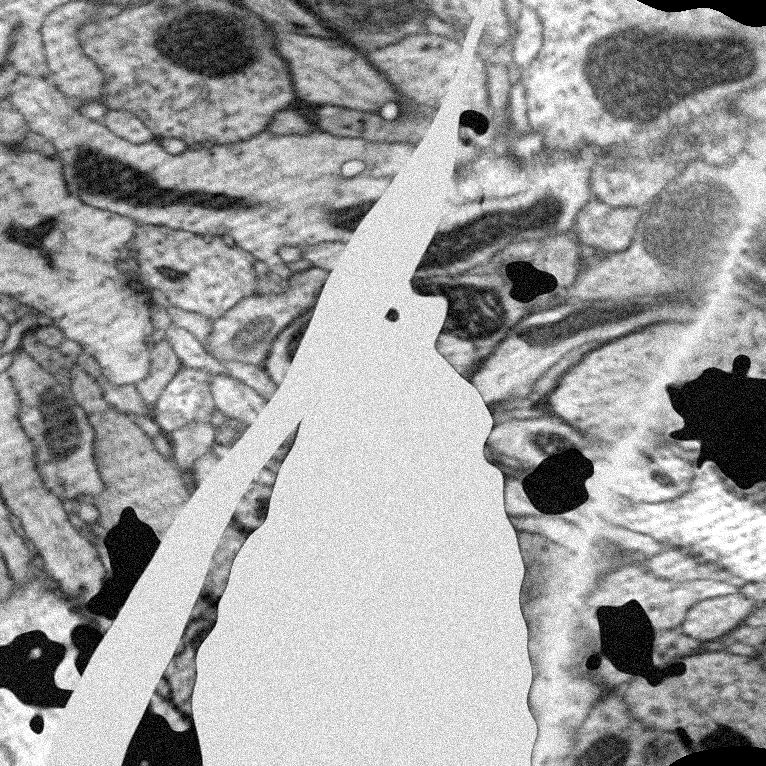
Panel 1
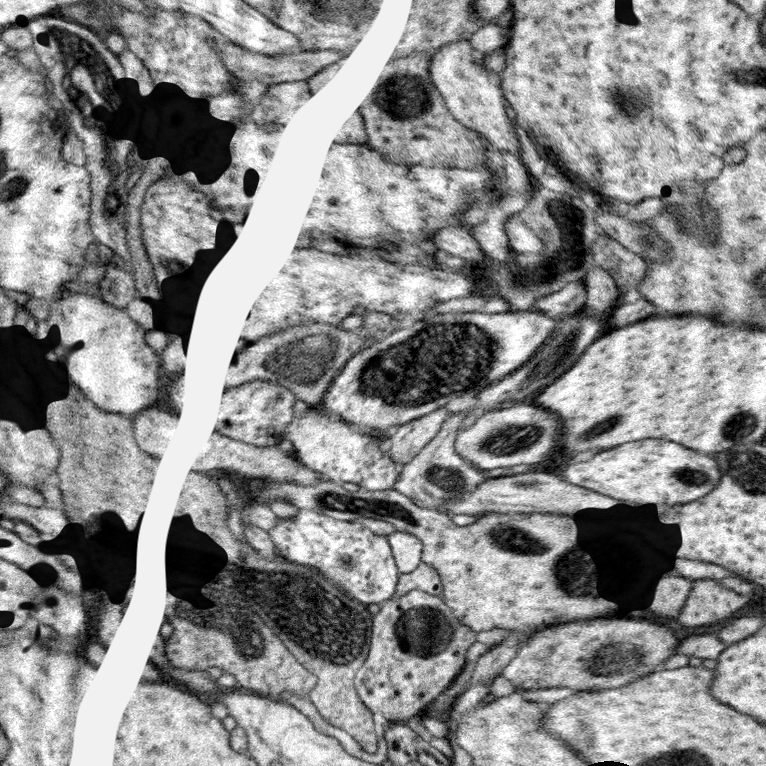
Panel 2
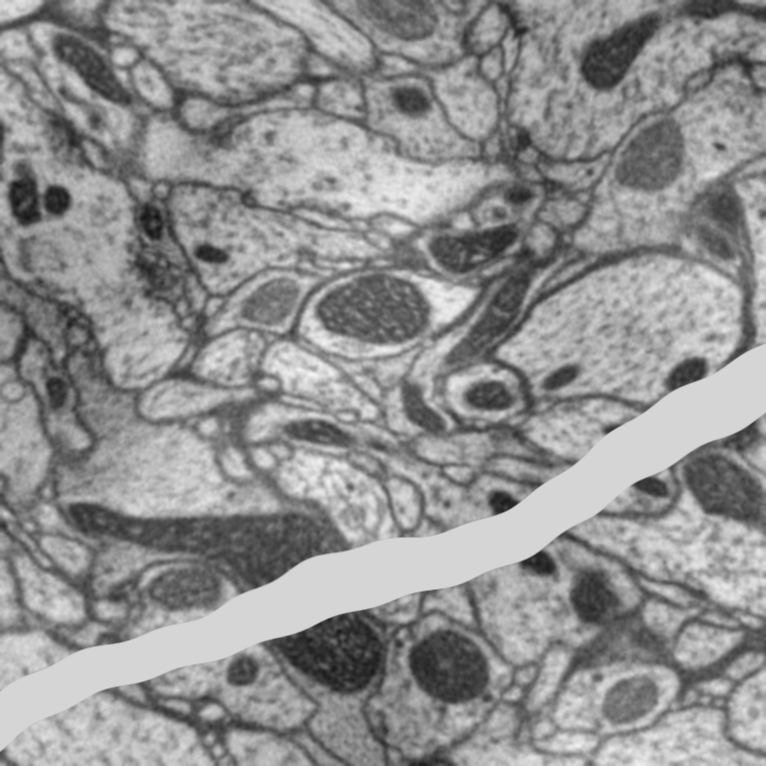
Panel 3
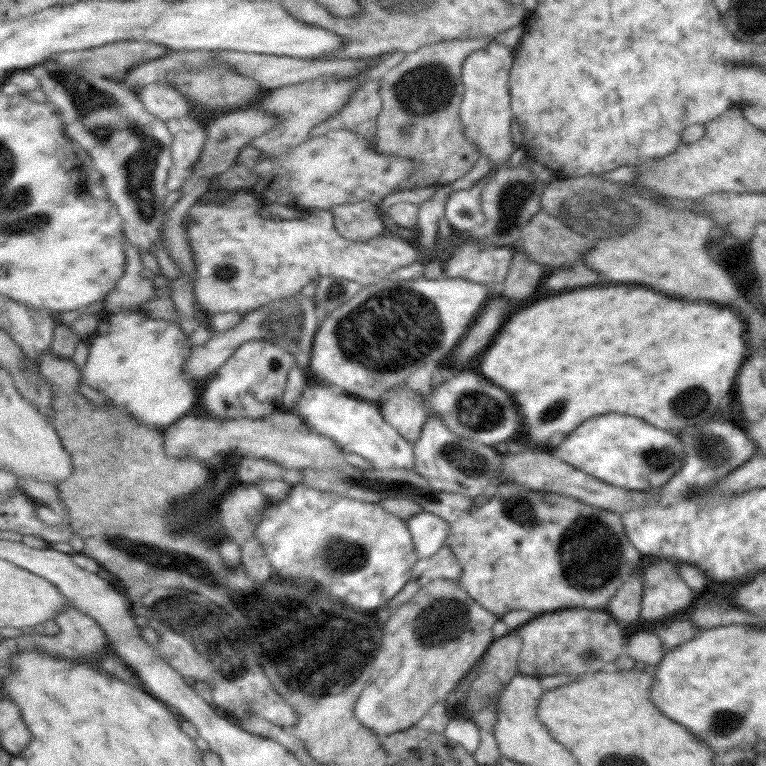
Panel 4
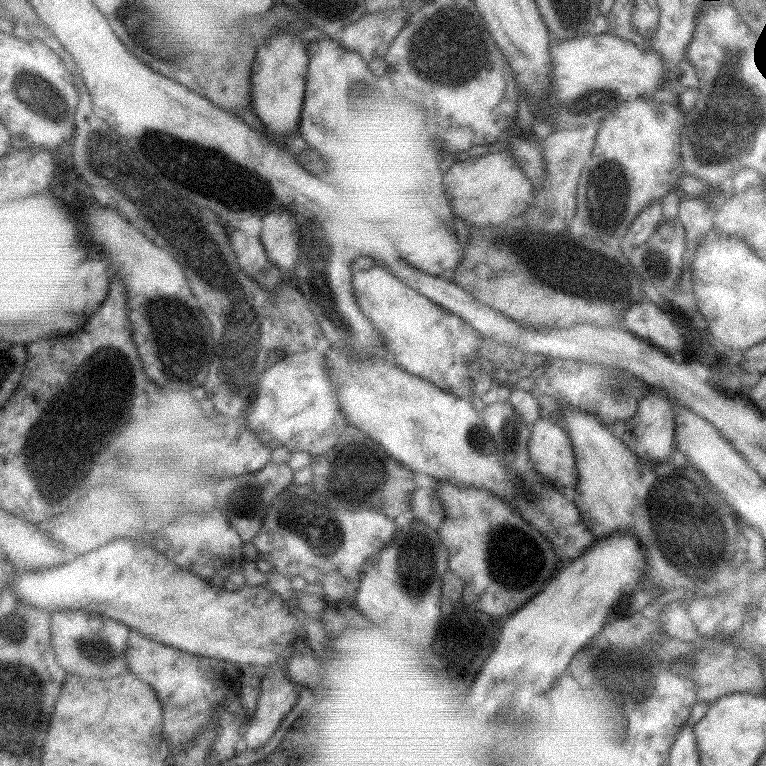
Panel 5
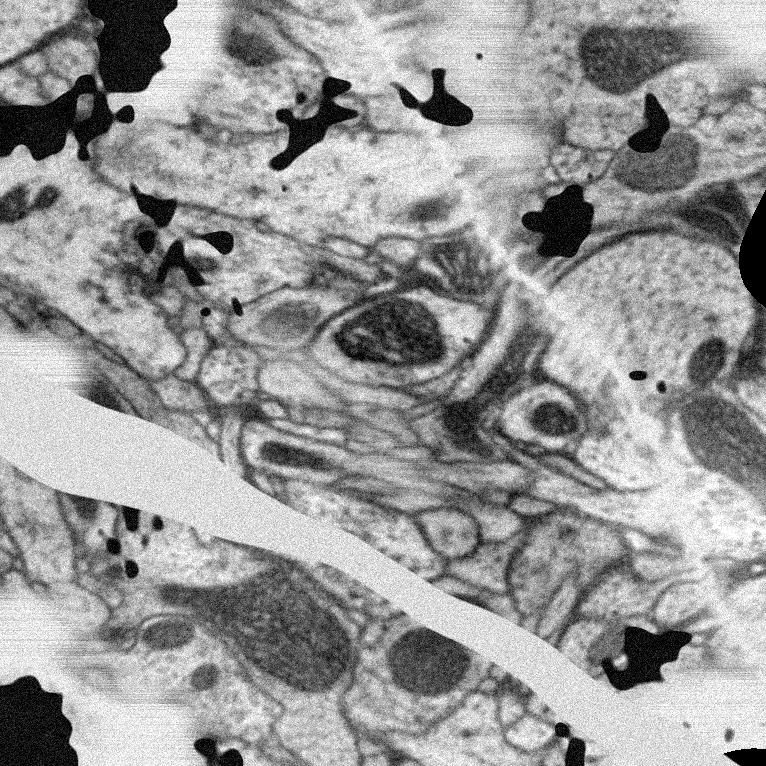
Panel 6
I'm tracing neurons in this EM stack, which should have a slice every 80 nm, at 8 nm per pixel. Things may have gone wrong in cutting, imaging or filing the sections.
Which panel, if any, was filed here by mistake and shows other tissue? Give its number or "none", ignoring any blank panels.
5

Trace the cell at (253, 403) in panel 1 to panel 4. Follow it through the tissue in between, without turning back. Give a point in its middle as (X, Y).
(353, 425)

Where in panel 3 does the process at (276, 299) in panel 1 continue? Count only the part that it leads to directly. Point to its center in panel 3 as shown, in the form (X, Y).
(271, 301)

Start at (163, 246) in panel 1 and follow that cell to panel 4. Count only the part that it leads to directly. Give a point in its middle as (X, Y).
(252, 260)

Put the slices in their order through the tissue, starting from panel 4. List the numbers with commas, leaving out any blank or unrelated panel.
4, 2, 3, 6, 1

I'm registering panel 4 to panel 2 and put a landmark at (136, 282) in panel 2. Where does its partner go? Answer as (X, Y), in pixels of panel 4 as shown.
(180, 288)

